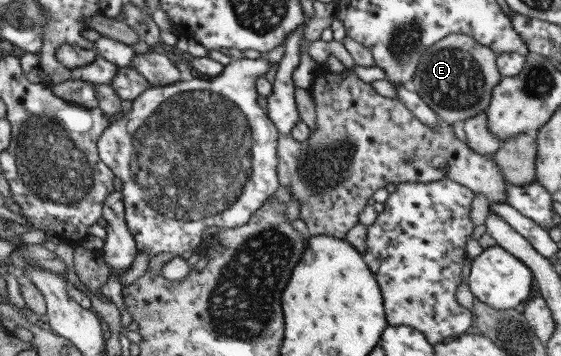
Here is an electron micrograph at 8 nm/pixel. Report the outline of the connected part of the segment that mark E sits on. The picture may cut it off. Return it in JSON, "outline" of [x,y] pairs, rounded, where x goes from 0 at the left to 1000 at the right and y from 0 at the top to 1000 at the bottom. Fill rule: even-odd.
{"outline":[[[800,96],[750,149],[729,242],[783,340],[795,348],[827,343],[857,312],[865,315],[872,295],[875,250],[893,222],[884,188],[884,154],[838,101]]]}

